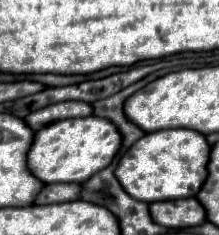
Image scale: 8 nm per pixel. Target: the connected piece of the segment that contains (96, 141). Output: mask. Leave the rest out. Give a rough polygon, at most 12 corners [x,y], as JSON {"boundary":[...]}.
{"boundary":[[98,116],[34,134],[28,170],[82,184],[104,170],[120,132]]}

